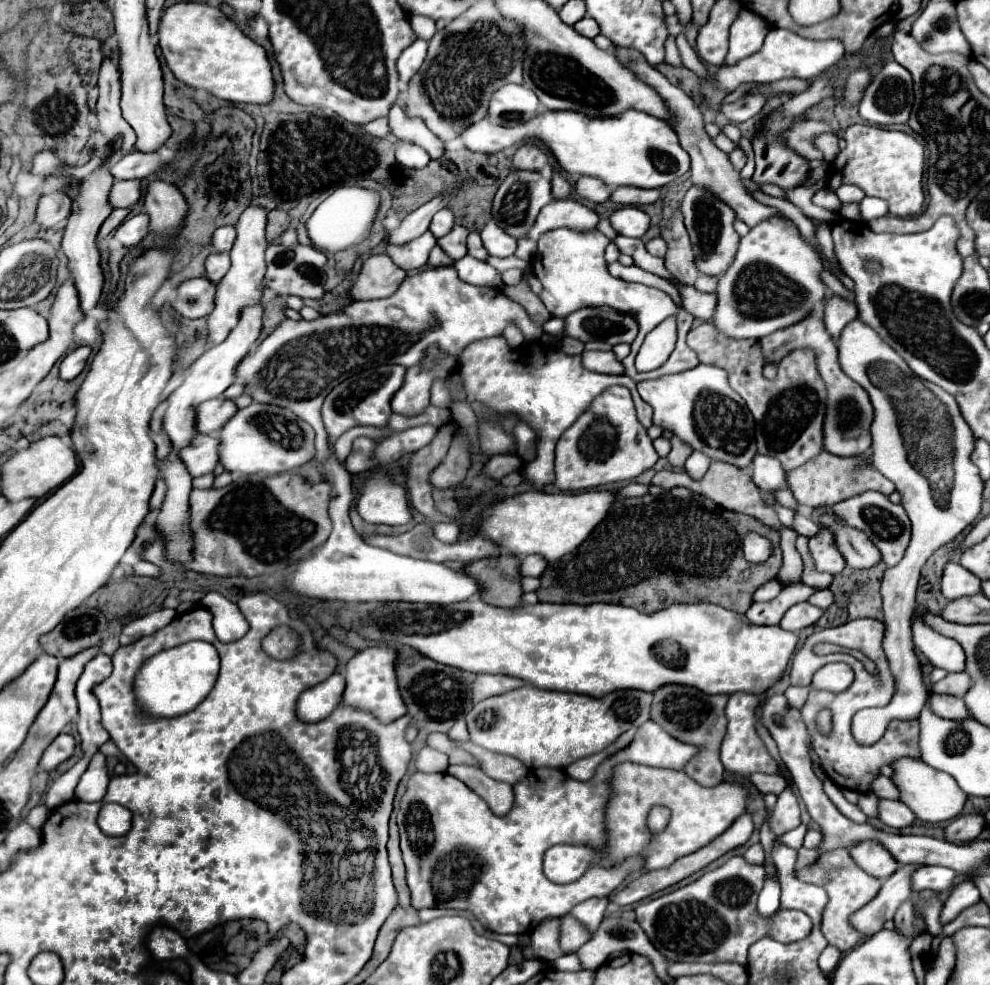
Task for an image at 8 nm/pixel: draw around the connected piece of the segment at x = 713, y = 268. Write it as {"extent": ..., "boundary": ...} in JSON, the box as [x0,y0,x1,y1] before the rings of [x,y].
{"extent":[682,185,740,279],"boundary":[[[692,185],[682,201],[682,213],[684,213],[684,225],[690,235],[694,261],[696,261],[700,275],[708,275],[708,277],[716,277],[716,279],[722,277],[728,271],[728,267],[732,265],[734,255],[738,251],[738,241],[740,241],[740,237],[736,235],[736,231],[732,227],[732,223],[736,219],[734,211],[728,205],[724,205],[722,201],[714,199],[714,195]]]}

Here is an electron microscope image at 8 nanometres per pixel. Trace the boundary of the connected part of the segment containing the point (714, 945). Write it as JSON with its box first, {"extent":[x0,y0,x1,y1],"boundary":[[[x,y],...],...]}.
{"extent":[636,857,812,965],"boundary":[[[732,857],[728,859],[722,867],[704,873],[698,881],[680,887],[668,895],[662,895],[658,899],[652,899],[648,903],[642,903],[636,907],[636,919],[640,923],[640,927],[644,927],[648,939],[652,941],[652,945],[670,961],[700,961],[700,963],[714,963],[714,961],[734,961],[740,965],[746,965],[746,957],[748,957],[748,947],[752,943],[756,943],[762,937],[772,937],[774,941],[780,943],[792,943],[798,939],[804,939],[810,929],[812,929],[812,921],[808,915],[804,915],[802,911],[786,911],[786,909],[778,909],[776,915],[772,917],[762,917],[758,915],[756,909],[756,901],[758,901],[758,893],[762,889],[764,883],[764,867],[760,865],[748,865],[742,857]]]}

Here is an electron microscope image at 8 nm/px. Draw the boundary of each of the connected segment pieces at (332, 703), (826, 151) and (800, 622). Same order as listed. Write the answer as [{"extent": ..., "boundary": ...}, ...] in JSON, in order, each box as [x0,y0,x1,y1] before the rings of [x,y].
[{"extent":[296,673,344,723],"boundary":[[[334,673],[312,689],[306,689],[296,701],[296,717],[302,723],[316,723],[326,719],[342,701],[344,677]]]},{"extent":[814,133,838,163],"boundary":[[[822,133],[814,139],[814,147],[822,151],[824,159],[830,163],[838,155],[838,137],[834,133]]]},{"extent":[780,601,824,631],"boundary":[[[808,601],[798,603],[798,605],[792,605],[784,613],[784,617],[780,621],[780,627],[786,629],[786,631],[800,631],[800,629],[804,629],[808,625],[814,625],[822,617],[822,613],[824,613],[822,609],[810,605]]]}]

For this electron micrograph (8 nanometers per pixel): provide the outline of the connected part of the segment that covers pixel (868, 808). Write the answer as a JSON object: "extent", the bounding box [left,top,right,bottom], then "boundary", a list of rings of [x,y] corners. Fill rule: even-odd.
{"extent":[858,793,878,819],"boundary":[[[862,793],[858,797],[858,807],[862,809],[862,813],[868,819],[874,819],[876,817],[876,807],[878,807],[878,797],[874,793]]]}

